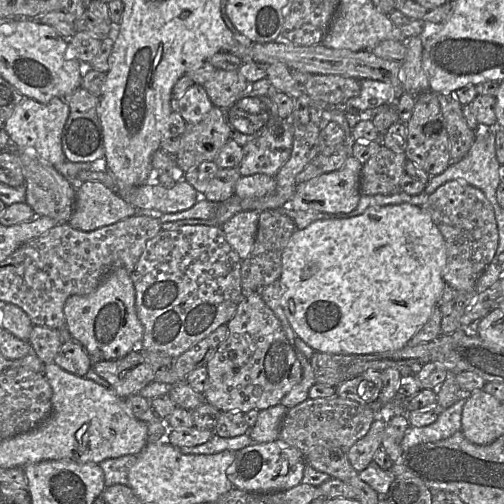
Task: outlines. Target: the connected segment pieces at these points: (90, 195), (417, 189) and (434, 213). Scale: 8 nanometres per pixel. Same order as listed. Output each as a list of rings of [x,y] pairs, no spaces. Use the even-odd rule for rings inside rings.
[[[84,181],[78,183],[74,211],[68,223],[75,229],[91,232],[137,215],[138,210],[101,182]]]
[[[383,145],[363,165],[360,174],[362,195],[393,195],[422,193],[426,184],[414,179],[405,171],[405,152],[391,150]]]
[[[451,180],[430,194],[421,208],[430,215],[445,241],[445,284],[458,292],[476,290],[479,276],[496,257],[499,241],[494,209],[484,193],[464,180]]]

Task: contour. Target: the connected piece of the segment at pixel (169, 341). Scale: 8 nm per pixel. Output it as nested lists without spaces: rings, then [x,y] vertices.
[[[182,225],[159,231],[146,243],[137,265],[131,272],[136,311],[144,327],[140,347],[176,358],[219,326],[226,324],[234,316],[243,298],[241,261],[218,225]]]

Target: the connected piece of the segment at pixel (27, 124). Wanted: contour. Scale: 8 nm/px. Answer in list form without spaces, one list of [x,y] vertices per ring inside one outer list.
[[[24,97],[7,118],[3,128],[9,136],[10,145],[19,150],[35,152],[69,179],[77,178],[81,172],[107,171],[104,158],[92,163],[72,163],[66,160],[62,149],[62,132],[68,115],[69,106],[63,97],[54,97],[44,104]]]

